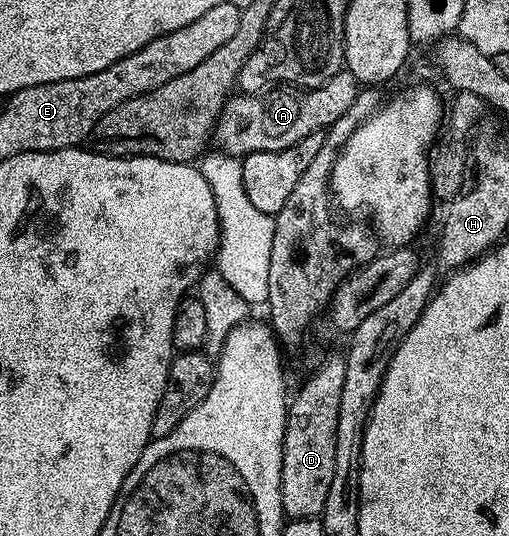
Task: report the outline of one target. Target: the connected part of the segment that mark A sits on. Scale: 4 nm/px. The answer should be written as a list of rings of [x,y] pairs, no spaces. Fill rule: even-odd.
[[[347,70],[337,72],[325,84],[308,90],[266,90],[260,94],[234,94],[223,106],[213,128],[216,147],[227,155],[244,158],[256,152],[290,148],[307,134],[328,130],[355,102],[359,82]]]

